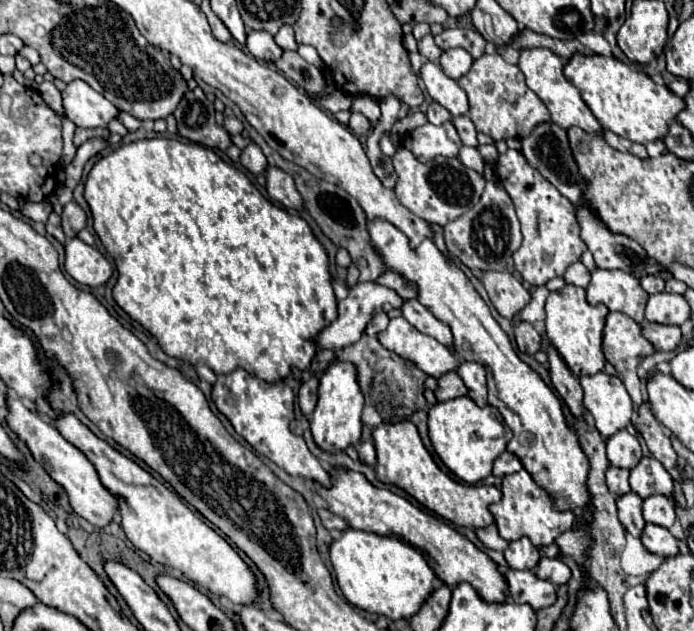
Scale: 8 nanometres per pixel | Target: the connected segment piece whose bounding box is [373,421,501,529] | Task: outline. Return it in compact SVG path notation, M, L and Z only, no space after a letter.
M411 421L399 423L381 423L373 429L373 445L377 451L375 473L381 483L395 485L407 491L413 499L417 499L423 507L437 513L439 517L463 525L469 529L487 527L493 523L493 515L489 513L489 505L501 499L501 491L497 487L487 485L465 485L453 481L447 473L443 473L433 461L431 453L421 443L419 431Z

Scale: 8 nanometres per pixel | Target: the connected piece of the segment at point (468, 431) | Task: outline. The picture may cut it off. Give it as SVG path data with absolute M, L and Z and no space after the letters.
M457 397L431 407L429 437L435 453L449 471L453 471L465 483L477 483L491 475L493 461L505 451L513 433L495 407L477 407L469 397Z

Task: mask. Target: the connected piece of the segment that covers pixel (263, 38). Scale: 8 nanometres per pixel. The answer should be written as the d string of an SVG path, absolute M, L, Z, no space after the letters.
M247 27L247 41L245 41L245 49L259 61L273 61L281 57L281 47L273 41L273 35L269 35L267 31L253 31Z

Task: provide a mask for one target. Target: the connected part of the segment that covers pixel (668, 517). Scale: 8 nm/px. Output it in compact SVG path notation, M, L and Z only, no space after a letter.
M651 495L643 499L643 519L661 527L671 527L675 523L675 505L665 495Z

